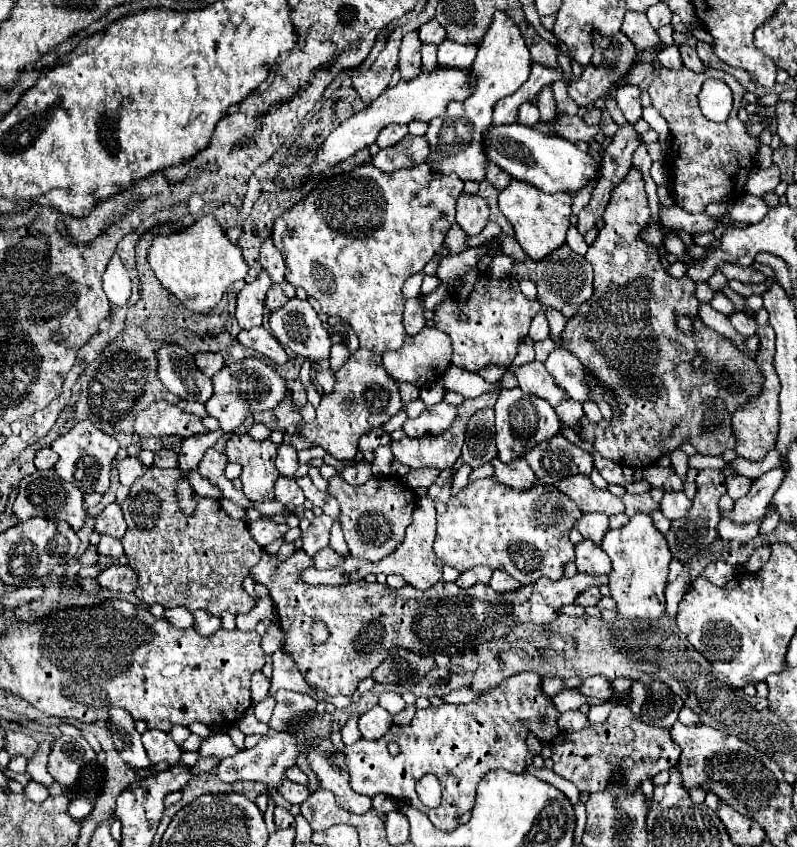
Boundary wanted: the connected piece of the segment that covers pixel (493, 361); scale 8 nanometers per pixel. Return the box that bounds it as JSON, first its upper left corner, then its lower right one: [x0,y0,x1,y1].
[435,275,539,371]

